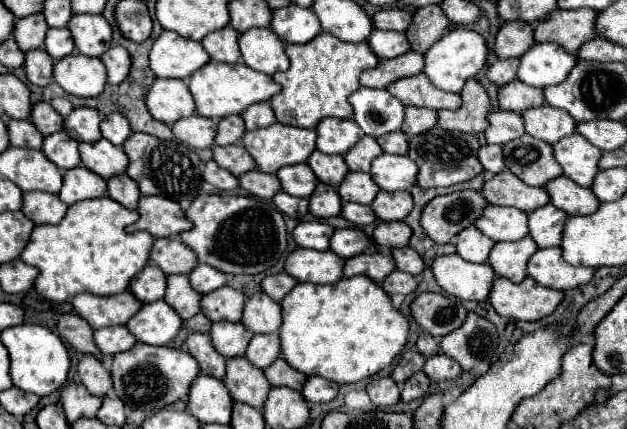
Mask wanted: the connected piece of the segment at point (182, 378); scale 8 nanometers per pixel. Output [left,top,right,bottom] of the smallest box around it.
[111,342,199,412]

